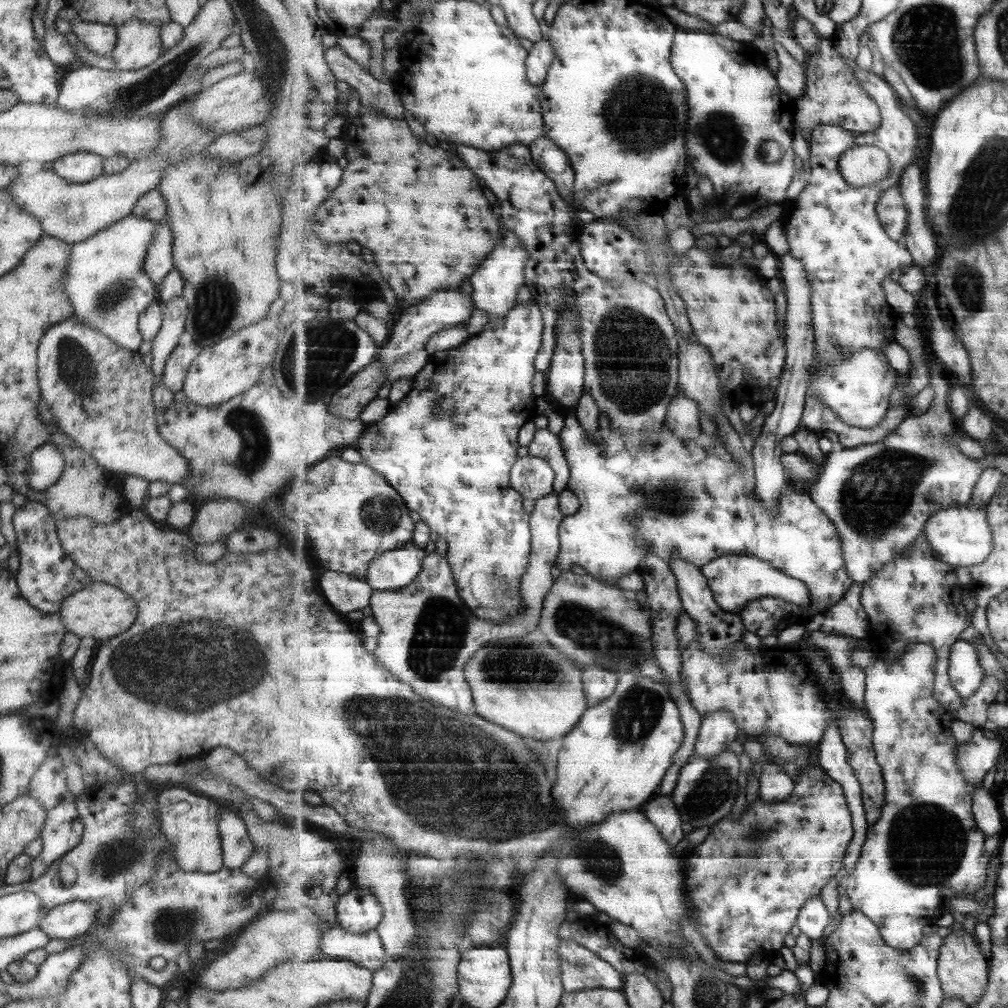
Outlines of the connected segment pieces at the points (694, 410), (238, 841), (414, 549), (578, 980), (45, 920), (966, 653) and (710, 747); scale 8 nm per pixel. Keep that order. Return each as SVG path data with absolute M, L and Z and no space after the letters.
M679 386L675 398L669 403L666 425L683 441L696 439L704 432L700 423L701 414L699 403Z
M220 806L218 831L221 837L222 866L240 869L255 849L242 818Z
M411 542L378 556L370 566L367 582L375 590L399 590L414 584L422 573L427 554Z
M562 939L558 951L567 993L593 989L622 990L625 980L622 972L595 951L573 939Z
M71 901L45 910L38 926L50 940L75 939L88 932L98 910L90 901Z
M959 640L950 655L950 680L959 694L970 697L981 688L981 680L985 672L979 662L976 646L965 644Z
M718 710L705 715L698 734L696 755L712 759L726 750L726 742L735 742L739 732L741 726L731 711Z

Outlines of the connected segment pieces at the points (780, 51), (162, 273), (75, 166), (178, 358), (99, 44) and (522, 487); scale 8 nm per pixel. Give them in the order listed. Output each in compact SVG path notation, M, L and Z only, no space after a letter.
M774 43L781 65L778 76L781 90L786 92L791 98L803 98L807 84L806 67L794 56L791 56L781 44Z
M164 219L156 226L156 235L147 247L143 260L143 272L154 285L159 284L174 269L171 241L170 226Z
M89 152L67 154L52 163L52 172L70 183L89 182L102 172L103 158Z
M195 341L187 345L177 345L165 361L162 372L163 384L174 393L182 388L187 368L202 349Z
M75 19L70 24L70 32L81 44L96 56L109 56L116 41L116 27Z
M528 454L519 457L511 471L511 482L515 490L525 499L538 501L553 492L555 472L547 459Z

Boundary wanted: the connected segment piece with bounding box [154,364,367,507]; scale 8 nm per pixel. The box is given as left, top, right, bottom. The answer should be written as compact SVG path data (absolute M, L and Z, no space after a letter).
M271 364L261 371L257 382L255 382L249 390L244 390L239 396L234 396L233 398L230 398L228 402L223 402L223 404L219 404L217 407L197 406L197 404L193 404L193 402L187 397L182 401L183 402L175 402L174 400L174 402L171 402L171 406L167 406L163 412L161 412L161 410L154 410L155 426L157 427L157 432L160 434L160 437L169 446L172 446L177 452L179 452L179 454L187 461L188 475L182 484L188 488L189 493L195 494L197 498L207 498L207 496L217 494L219 497L237 499L244 503L260 507L266 499L270 497L278 498L284 490L285 485L291 480L291 477L295 477L297 474L305 476L314 465L323 459L327 459L330 455L339 452L339 450L343 448L354 446L354 442L358 441L365 430L367 430L367 424L365 424L360 418L346 419L333 416L333 414L329 414L328 408L325 408L325 406L319 406L317 400L315 400L315 402L311 402L311 400L305 402L305 398L298 400L297 397L283 395L275 384Z

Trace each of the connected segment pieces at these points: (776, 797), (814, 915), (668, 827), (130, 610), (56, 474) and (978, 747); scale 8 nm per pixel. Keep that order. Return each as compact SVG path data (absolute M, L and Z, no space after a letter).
M767 761L759 777L759 798L765 802L787 800L795 790L796 781L779 767L780 762Z
M822 895L807 899L800 910L796 922L801 933L805 933L810 939L819 940L825 936L825 930L831 920L831 911Z
M657 794L649 800L645 814L673 846L685 838L682 814L671 795Z
M93 580L89 586L76 590L61 600L61 609L58 611L67 632L79 636L80 639L92 637L95 641L111 639L123 633L133 624L137 612L135 602L126 592L113 585Z
M51 442L40 444L30 454L27 480L32 489L42 491L61 476L64 467L63 453Z
M981 728L976 729L969 743L961 745L957 742L958 763L972 790L975 786L982 786L987 776L1000 766L1005 748L998 736L993 740L986 738Z

